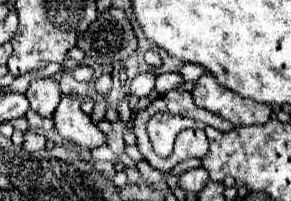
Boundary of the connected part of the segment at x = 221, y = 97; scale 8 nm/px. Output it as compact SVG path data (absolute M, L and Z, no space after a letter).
M204 73L196 81L192 95L194 95L198 107L214 111L222 119L228 119L234 127L264 125L270 121L270 115L272 115L270 105L256 103L252 99L246 99L246 97L222 87L210 73Z

